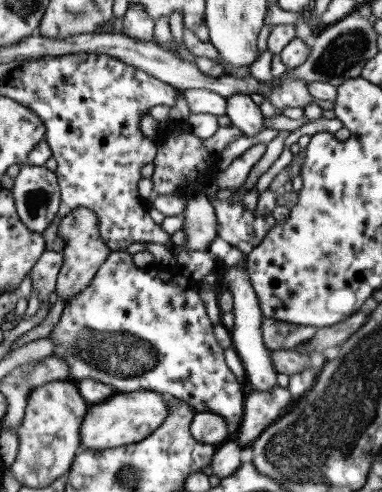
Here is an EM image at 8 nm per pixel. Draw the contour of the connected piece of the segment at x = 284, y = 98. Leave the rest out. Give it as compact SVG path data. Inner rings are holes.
M288 75L286 78L282 84L272 88L266 94L270 105L272 105L276 111L280 112L285 107L303 108L312 102L320 106L320 109L332 109L334 102L313 99L311 95L308 94L306 84L301 80L294 80L292 75Z

